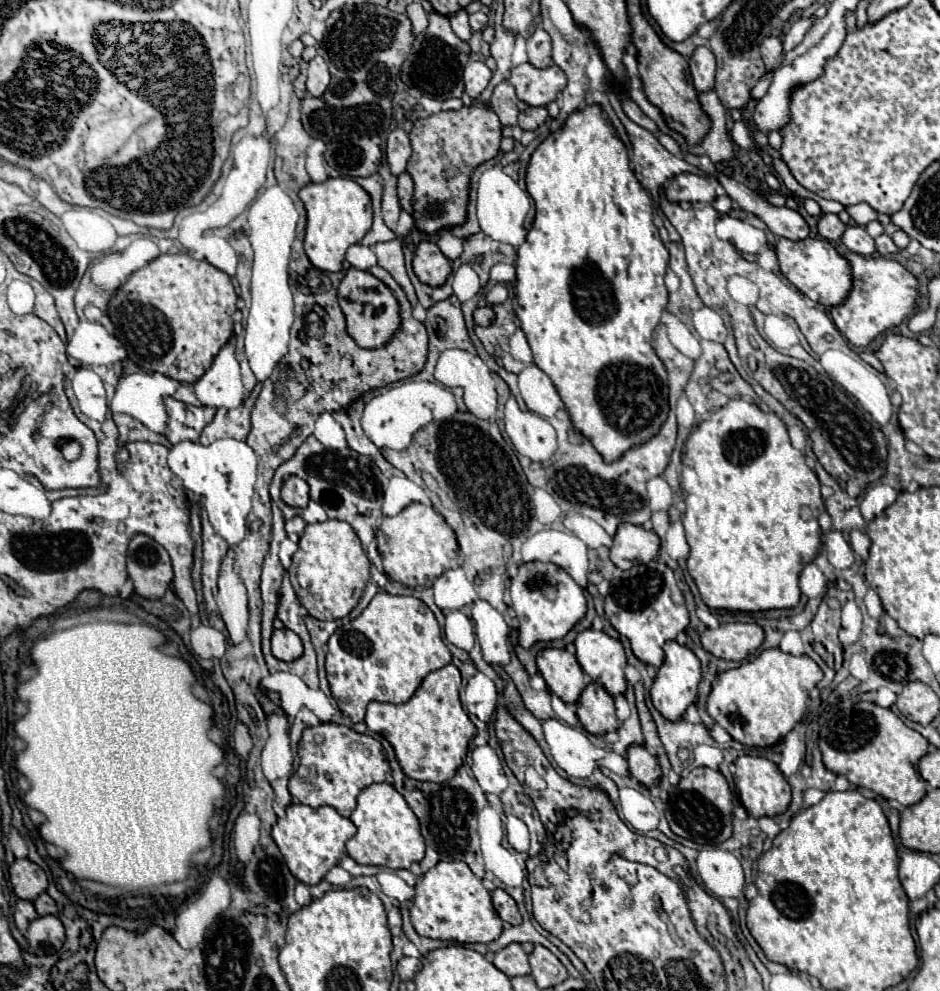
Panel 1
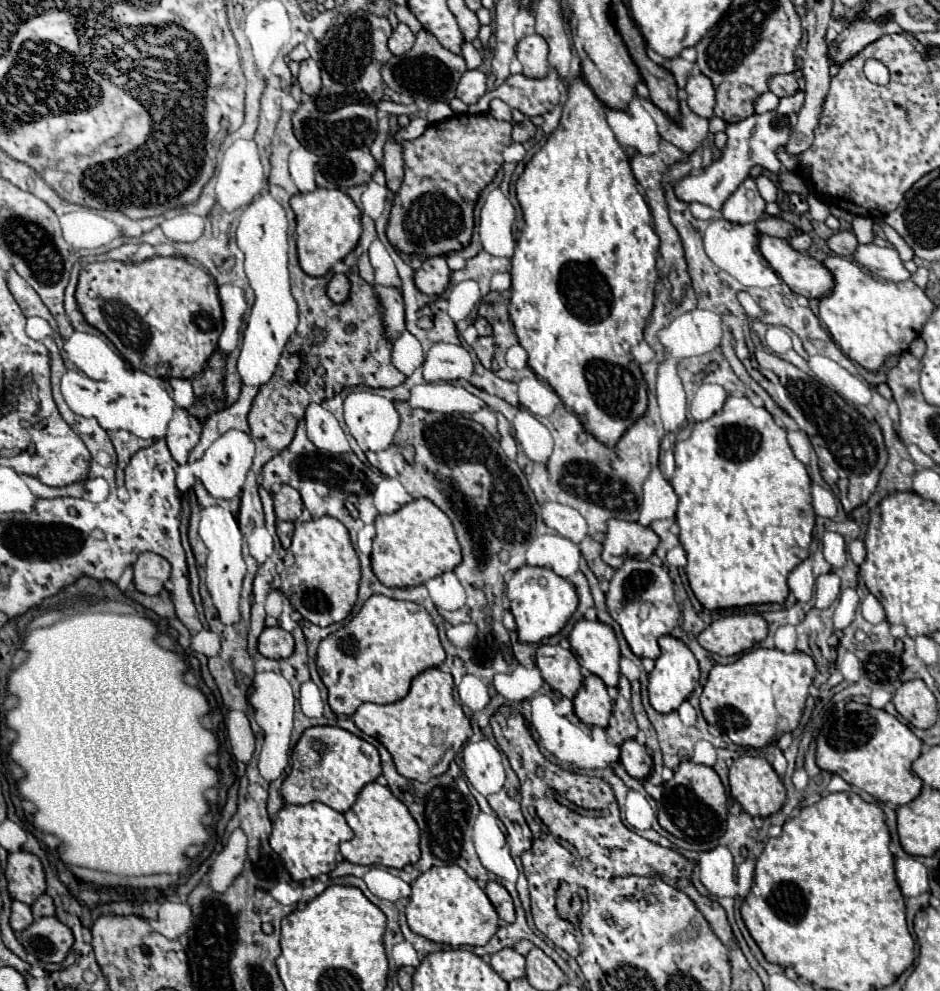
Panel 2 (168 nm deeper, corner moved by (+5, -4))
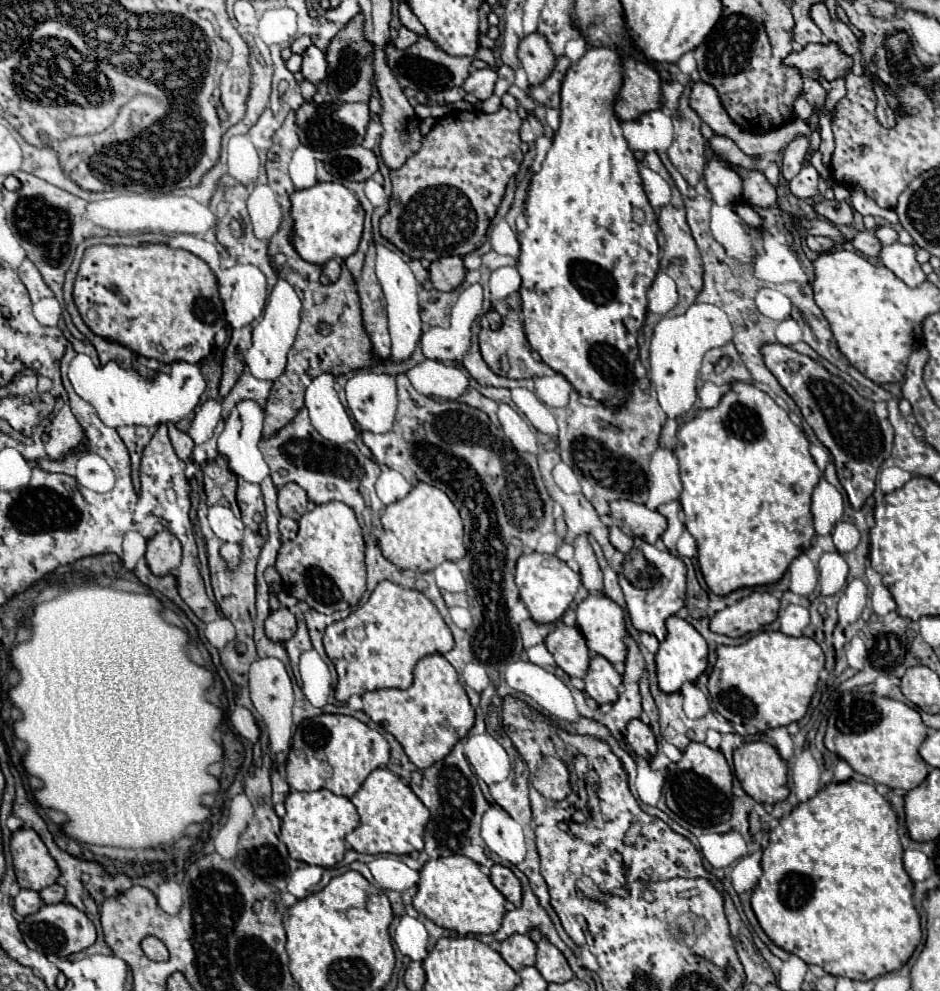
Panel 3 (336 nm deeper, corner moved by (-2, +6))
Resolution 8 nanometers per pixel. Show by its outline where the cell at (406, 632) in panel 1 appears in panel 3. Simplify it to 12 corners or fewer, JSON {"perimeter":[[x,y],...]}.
{"perimeter":[[383,580],[327,626],[335,698],[409,688],[453,636],[423,592]]}

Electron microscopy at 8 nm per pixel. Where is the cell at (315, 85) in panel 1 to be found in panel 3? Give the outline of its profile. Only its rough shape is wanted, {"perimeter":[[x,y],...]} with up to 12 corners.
{"perimeter":[[317,46],[303,52],[301,74],[317,84],[327,74],[325,54]]}

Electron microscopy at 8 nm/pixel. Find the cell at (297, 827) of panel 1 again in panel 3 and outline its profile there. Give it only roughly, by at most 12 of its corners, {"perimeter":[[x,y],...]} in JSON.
{"perimeter":[[291,790],[279,838],[291,858],[333,868],[359,826],[349,798]]}

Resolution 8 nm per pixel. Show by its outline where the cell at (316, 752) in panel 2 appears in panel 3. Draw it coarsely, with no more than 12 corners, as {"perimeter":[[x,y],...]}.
{"perimeter":[[343,714],[303,720],[287,784],[351,798],[387,740]]}

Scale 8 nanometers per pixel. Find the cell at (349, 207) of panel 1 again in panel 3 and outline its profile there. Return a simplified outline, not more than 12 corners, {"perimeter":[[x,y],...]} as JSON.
{"perimeter":[[339,182],[289,196],[293,248],[311,264],[359,246],[363,208]]}

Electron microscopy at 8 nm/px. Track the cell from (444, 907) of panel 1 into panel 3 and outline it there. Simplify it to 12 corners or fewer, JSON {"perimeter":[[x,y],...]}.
{"perimeter":[[465,856],[429,860],[413,908],[441,928],[493,934],[505,896]]}

